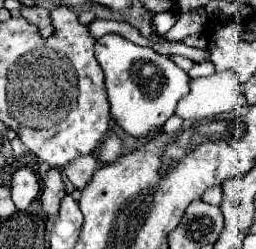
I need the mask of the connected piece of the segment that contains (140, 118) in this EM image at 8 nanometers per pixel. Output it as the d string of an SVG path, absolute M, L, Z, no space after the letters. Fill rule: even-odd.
M108 33L96 41L96 59L98 59L98 63L106 75L110 115L126 133L130 133L134 137L140 137L140 139L148 137L148 133L152 129L162 127L168 121L168 117L176 111L176 103L188 93L190 77L174 61L158 55L152 47L140 47L140 45L128 41L126 37L118 35L118 33ZM138 61L148 61L148 63L154 63L158 69L162 69L164 83L158 87L156 95L148 95L146 89L132 75L132 67Z

